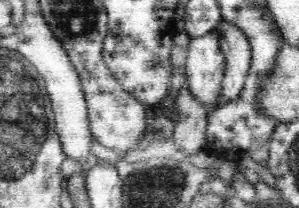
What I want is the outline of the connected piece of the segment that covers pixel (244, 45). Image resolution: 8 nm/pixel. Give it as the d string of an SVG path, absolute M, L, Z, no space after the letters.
M222 20L214 33L221 40L221 53L225 57L221 95L223 102L227 102L238 98L242 93L254 56L247 35L234 23Z

